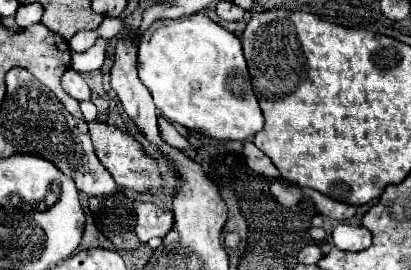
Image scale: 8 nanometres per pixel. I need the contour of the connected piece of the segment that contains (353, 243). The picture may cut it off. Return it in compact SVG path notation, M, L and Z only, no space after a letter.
M338 225L332 233L334 245L342 251L364 251L372 243L370 231L362 225Z

